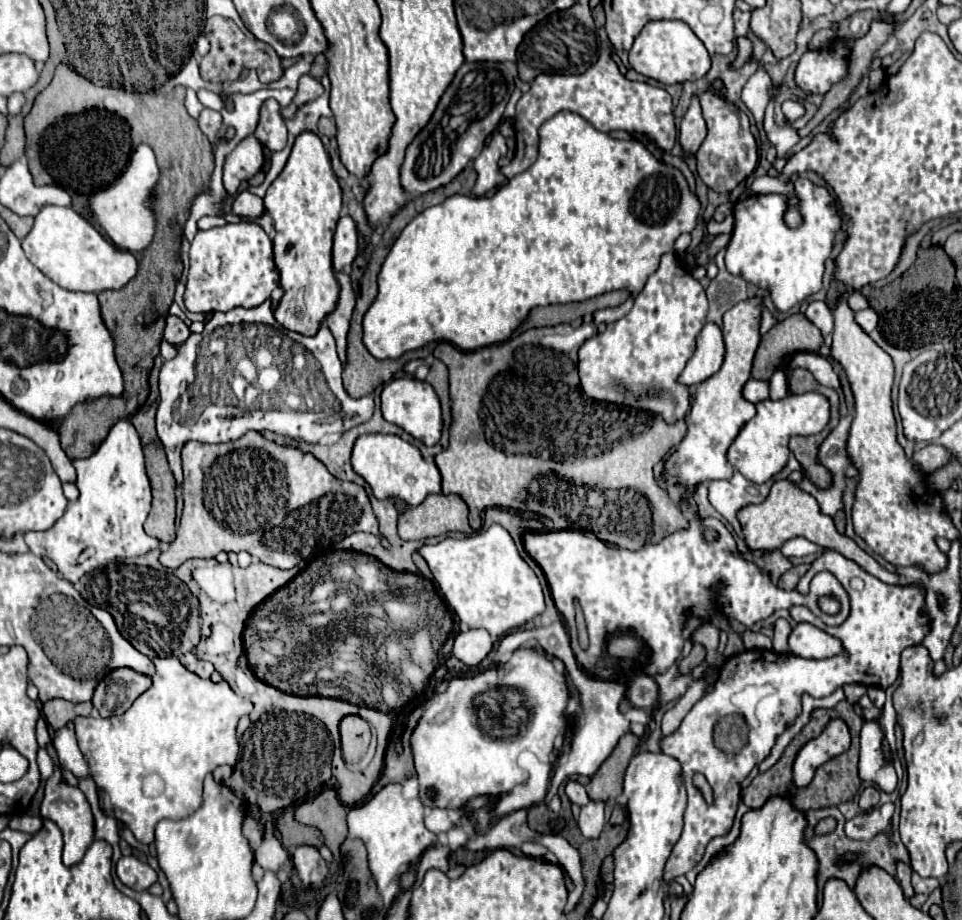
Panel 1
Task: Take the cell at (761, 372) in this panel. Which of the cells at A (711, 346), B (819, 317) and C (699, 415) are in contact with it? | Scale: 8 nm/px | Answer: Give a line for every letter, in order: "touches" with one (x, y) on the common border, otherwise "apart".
A: apart
B: touches (814, 326)
C: touches (754, 357)

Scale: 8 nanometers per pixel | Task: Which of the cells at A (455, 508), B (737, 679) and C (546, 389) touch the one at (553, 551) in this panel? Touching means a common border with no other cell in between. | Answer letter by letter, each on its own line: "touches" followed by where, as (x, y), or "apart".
A: apart
B: touches (820, 618)
C: touches (627, 548)

